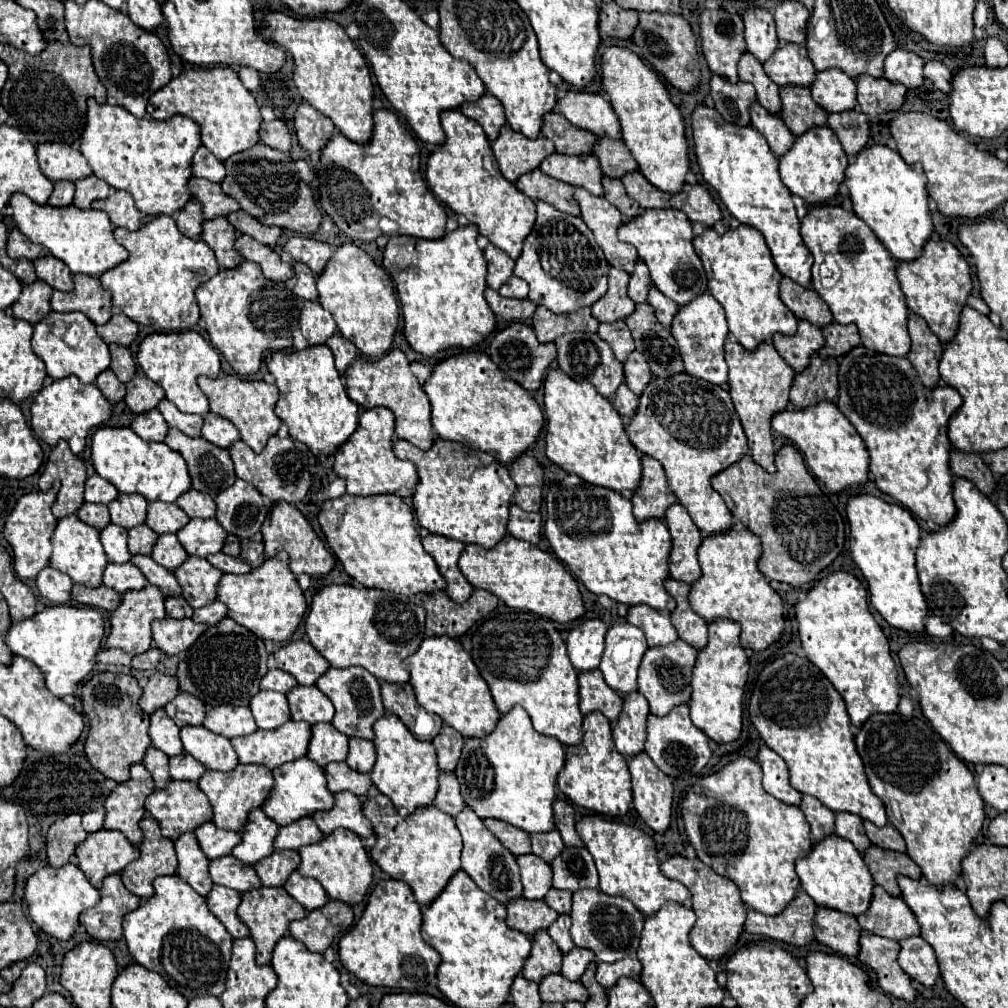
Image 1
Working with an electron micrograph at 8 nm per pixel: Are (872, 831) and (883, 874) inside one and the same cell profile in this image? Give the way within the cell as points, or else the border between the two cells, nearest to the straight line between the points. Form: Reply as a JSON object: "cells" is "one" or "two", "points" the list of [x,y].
{"cells":"two","points":[[871,844],[876,845],[876,847],[880,847],[880,849],[885,849],[888,851],[897,851],[900,853],[907,852]]}

